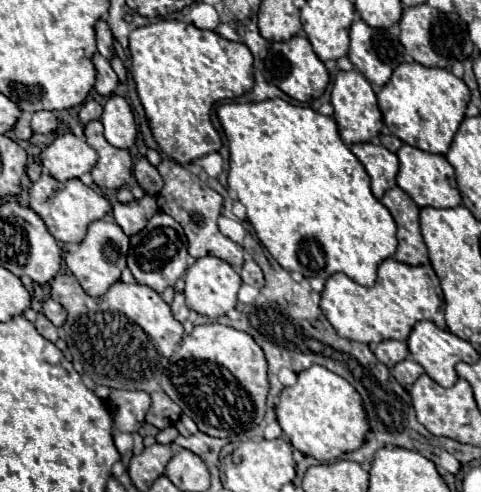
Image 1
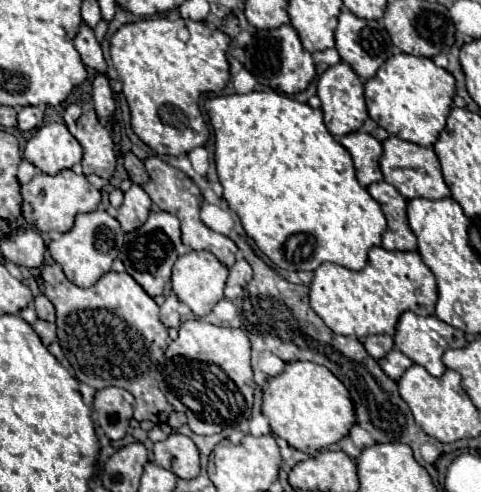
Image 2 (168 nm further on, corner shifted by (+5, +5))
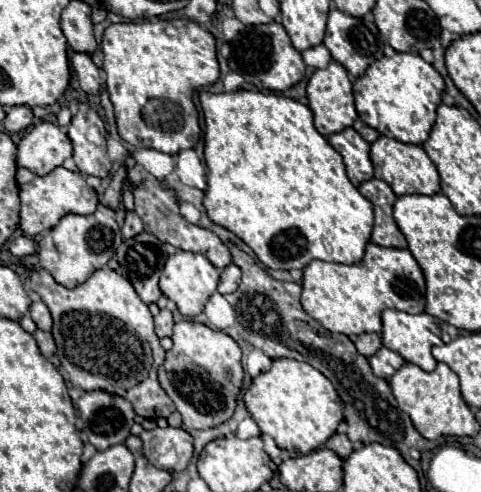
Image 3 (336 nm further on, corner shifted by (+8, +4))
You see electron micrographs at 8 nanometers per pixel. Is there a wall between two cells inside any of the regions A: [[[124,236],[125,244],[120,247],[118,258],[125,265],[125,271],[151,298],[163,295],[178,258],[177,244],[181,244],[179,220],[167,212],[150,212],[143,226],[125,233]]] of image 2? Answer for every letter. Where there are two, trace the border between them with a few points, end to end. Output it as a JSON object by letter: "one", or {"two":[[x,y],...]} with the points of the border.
{"A":"one"}

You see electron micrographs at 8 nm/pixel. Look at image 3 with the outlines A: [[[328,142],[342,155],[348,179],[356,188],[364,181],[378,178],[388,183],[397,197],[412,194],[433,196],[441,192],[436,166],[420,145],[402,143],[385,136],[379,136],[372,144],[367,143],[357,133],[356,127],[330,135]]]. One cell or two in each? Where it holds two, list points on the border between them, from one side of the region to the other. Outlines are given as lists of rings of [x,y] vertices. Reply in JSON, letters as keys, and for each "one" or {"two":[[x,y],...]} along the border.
{"A":{"two":[[371,144],[369,158],[374,177]]}}

